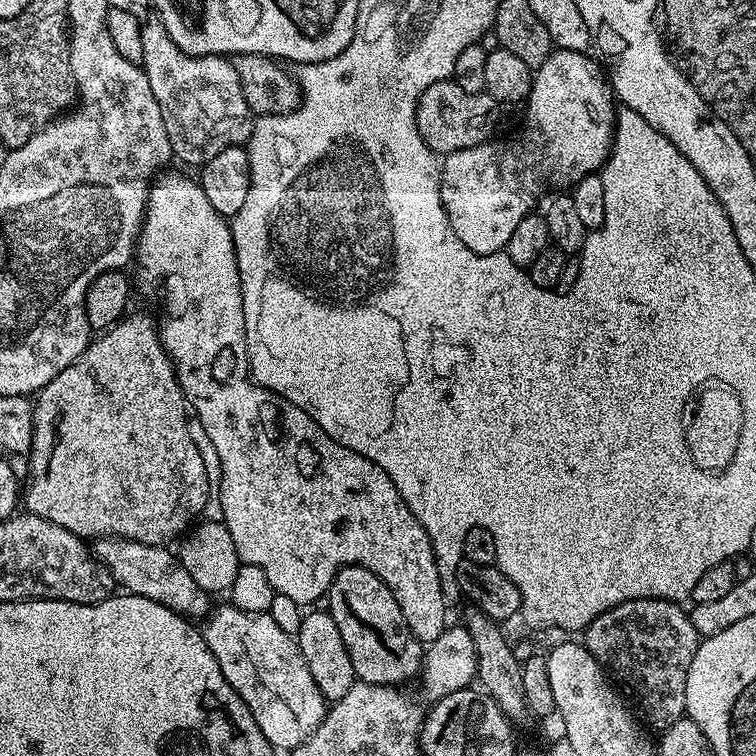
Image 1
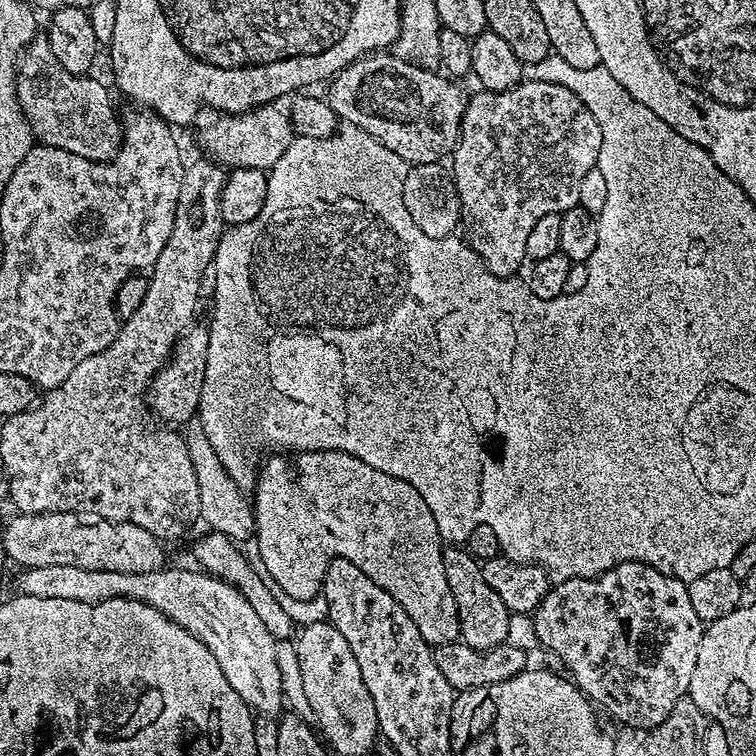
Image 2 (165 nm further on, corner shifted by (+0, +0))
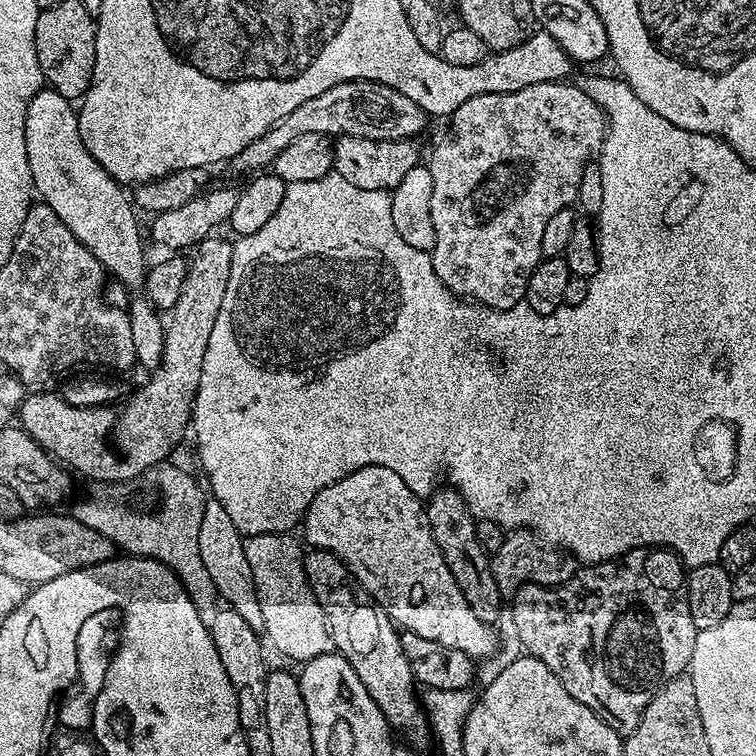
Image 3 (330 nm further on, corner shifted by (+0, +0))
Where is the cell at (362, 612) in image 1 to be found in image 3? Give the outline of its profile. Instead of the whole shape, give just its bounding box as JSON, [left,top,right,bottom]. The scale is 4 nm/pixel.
[304,551,430,746]

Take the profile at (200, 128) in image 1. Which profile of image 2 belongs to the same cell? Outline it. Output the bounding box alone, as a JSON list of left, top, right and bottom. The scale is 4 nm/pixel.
[200,103,294,169]

